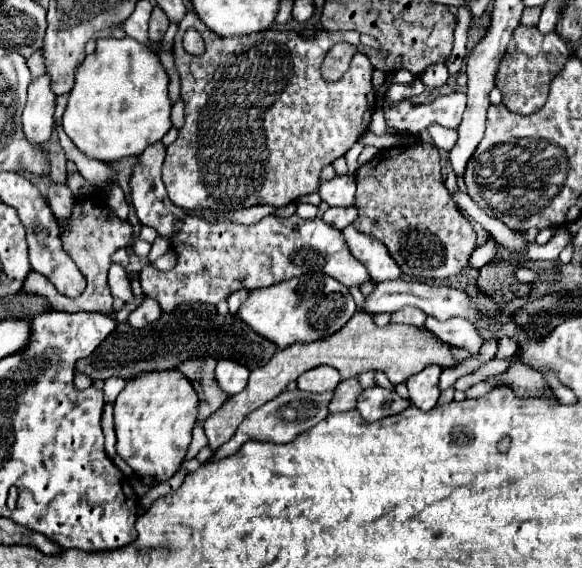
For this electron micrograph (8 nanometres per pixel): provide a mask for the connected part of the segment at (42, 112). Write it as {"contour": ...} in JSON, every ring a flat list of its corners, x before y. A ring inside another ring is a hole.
{"contour":[[42,74,28,86,28,104,22,114,24,134,32,144,46,144,54,130,56,96,50,88,50,76]]}

